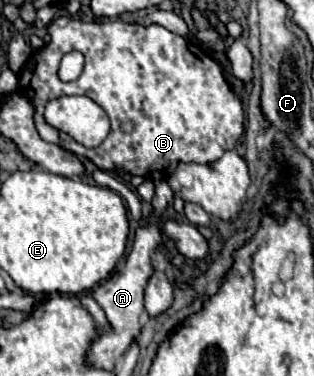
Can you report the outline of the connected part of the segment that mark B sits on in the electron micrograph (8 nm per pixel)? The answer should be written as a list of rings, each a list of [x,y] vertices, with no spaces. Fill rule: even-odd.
[[[69,17],[55,19],[49,25],[49,35],[51,43],[33,53],[19,71],[19,91],[35,105],[35,125],[41,139],[87,157],[103,171],[123,167],[131,175],[165,181],[177,163],[211,163],[223,151],[233,149],[243,135],[243,103],[227,85],[221,67],[189,39],[161,25],[85,23]],[[69,51],[83,53],[85,69],[77,81],[63,83],[57,77],[57,67]],[[63,95],[85,95],[109,115],[111,133],[97,149],[87,149],[45,123],[45,105]]]

